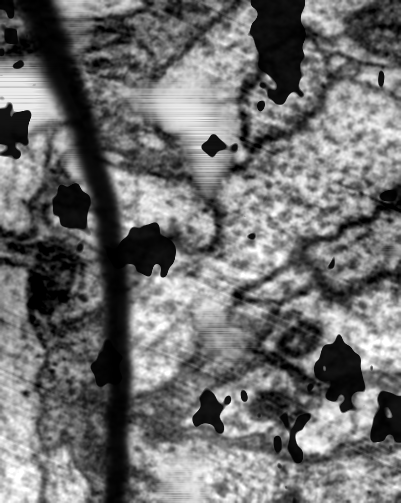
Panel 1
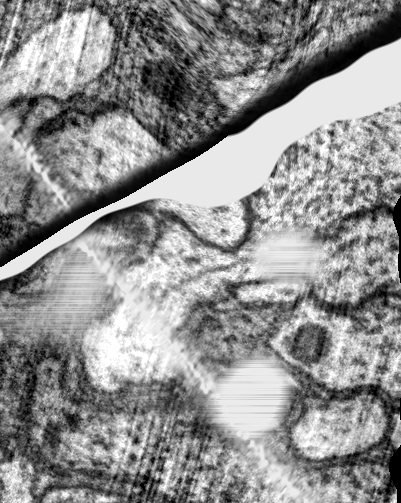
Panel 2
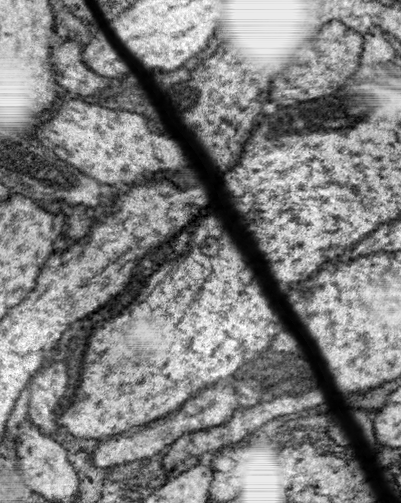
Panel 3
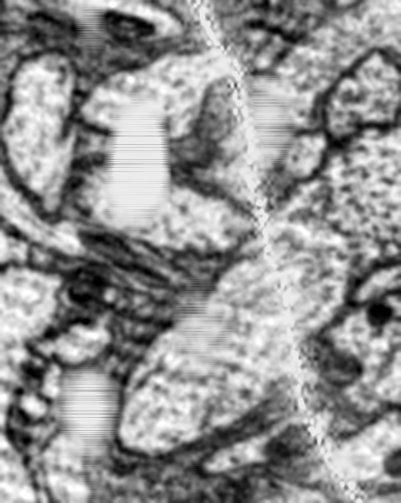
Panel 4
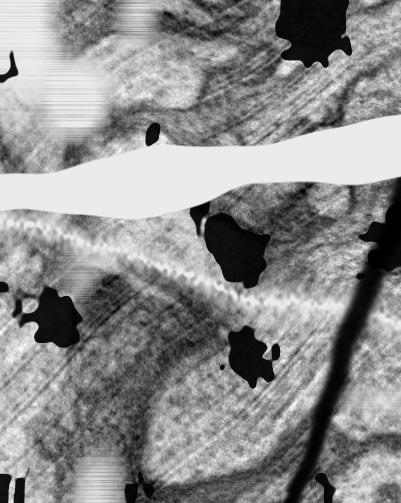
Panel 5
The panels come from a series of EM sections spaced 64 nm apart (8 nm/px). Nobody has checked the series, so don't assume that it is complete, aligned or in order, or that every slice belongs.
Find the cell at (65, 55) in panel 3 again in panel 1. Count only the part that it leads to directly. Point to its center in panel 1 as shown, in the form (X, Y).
(11, 174)

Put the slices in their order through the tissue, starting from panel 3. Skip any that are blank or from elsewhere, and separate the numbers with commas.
3, 4, 5, 1, 2

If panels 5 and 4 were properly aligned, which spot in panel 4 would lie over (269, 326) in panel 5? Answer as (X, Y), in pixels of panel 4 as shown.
(245, 301)

